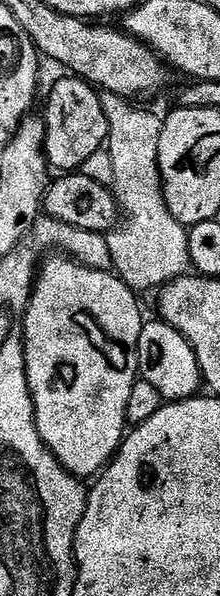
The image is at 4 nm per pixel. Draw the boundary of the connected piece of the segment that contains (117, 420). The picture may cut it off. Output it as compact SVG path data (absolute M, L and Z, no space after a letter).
M51 255L51 257L42 262L35 279L35 289L29 299L29 307L25 311L23 320L23 350L25 351L25 367L27 368L27 382L31 398L35 404L35 422L37 431L41 439L46 443L48 451L54 455L58 461L72 475L80 479L94 478L102 474L106 469L111 458L123 443L125 434L128 432L127 408L129 407L129 395L133 391L133 383L140 380L138 343L145 316L139 310L139 301L136 290L127 286L121 278L114 272L106 269L90 269L87 265L82 265L66 255Z

